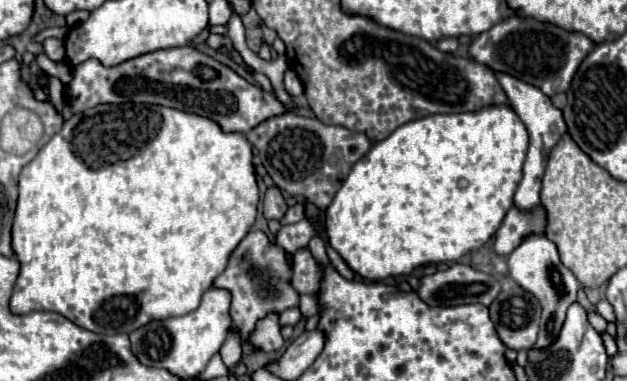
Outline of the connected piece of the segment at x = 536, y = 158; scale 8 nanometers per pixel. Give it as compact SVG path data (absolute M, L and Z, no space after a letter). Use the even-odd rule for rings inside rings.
M495 72L495 74L497 74L497 80L499 80L501 88L505 90L507 98L509 98L509 104L513 106L513 110L517 112L517 116L521 118L521 122L525 124L525 128L529 132L527 160L523 164L523 178L521 178L519 188L515 192L515 206L521 208L521 210L531 210L533 206L537 206L541 202L539 200L539 190L541 190L541 178L543 178L543 172L545 172L545 162L547 162L549 150L557 144L561 134L567 132L567 126L565 126L561 110L557 110L551 104L549 96L545 96L541 90L537 90L535 86L529 86L527 82L521 82L521 80L517 80L509 74L501 74L501 72Z

